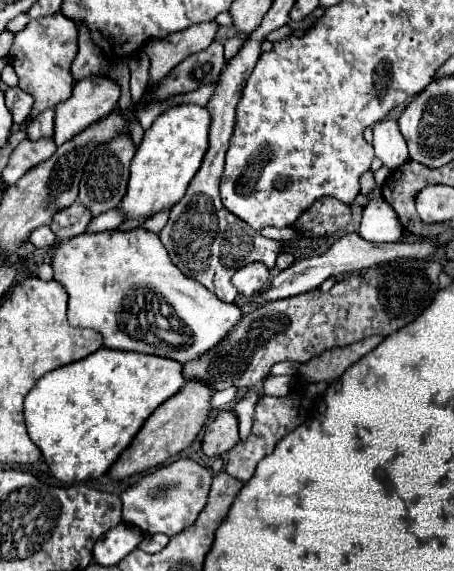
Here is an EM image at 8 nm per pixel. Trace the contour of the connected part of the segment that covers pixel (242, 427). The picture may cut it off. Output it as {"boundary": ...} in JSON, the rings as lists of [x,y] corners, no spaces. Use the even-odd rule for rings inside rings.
{"boundary":[[[248,392],[234,408],[234,414],[238,418],[238,430],[240,430],[240,436],[246,438],[250,434],[250,428],[252,428],[252,412],[254,412],[254,404],[258,402],[258,394],[256,392]]]}

